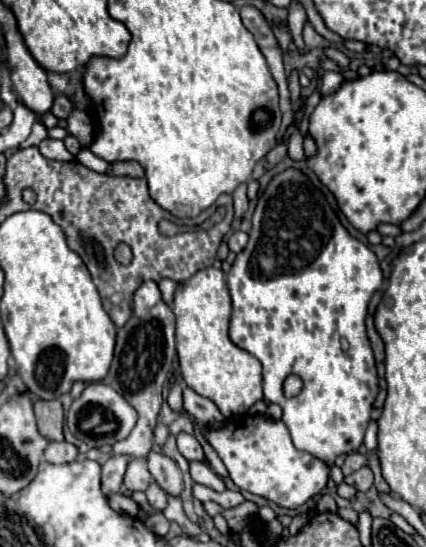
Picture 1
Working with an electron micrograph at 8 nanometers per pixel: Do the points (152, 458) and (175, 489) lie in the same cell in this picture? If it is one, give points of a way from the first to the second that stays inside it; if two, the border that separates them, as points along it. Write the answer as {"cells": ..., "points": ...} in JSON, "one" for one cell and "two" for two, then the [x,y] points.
{"cells":"one","points":[[167,464]]}

